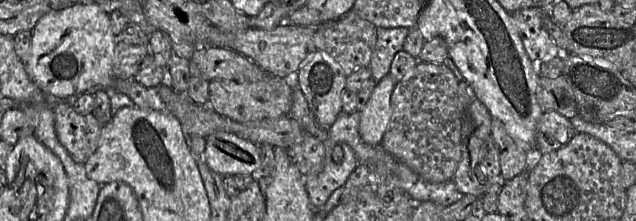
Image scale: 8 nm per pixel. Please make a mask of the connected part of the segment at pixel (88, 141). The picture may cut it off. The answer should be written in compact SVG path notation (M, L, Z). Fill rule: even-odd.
M67 100L56 102L53 110L59 142L75 162L84 164L98 147L103 124L93 113L77 113Z

